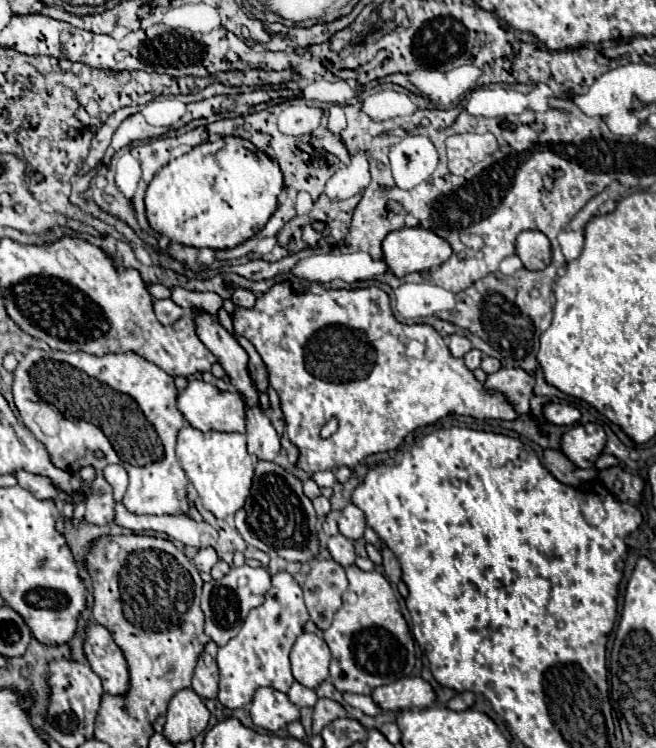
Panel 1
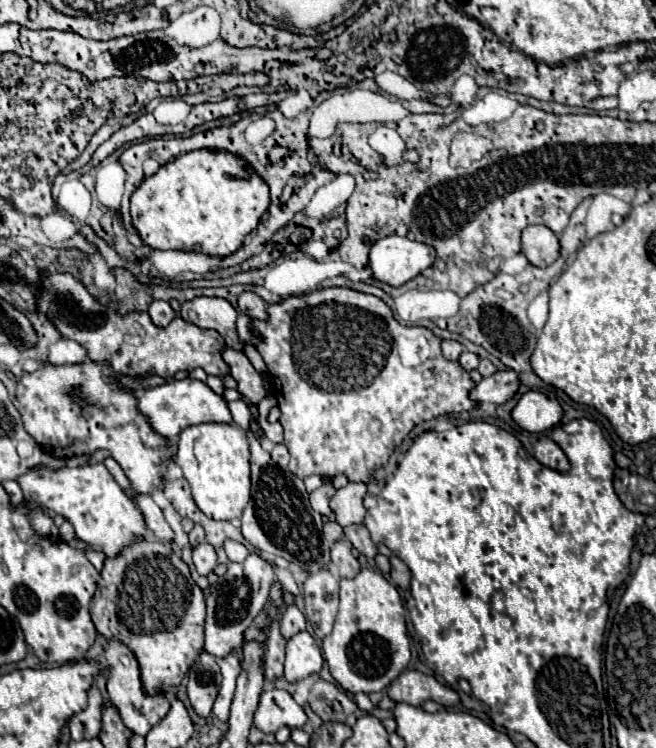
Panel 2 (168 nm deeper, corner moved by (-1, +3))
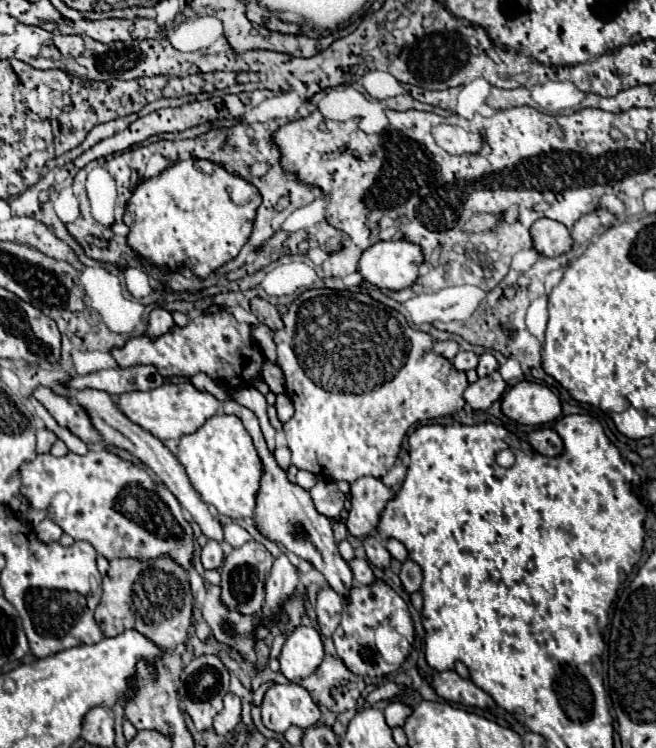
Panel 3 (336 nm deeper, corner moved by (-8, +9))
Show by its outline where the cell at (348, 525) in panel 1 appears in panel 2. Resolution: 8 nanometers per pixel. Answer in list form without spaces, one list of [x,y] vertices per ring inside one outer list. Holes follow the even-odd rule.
[[[351,524],[351,526],[345,526],[345,528],[343,528],[343,534],[345,534],[345,538],[347,538],[363,556],[367,556],[369,560],[375,558],[377,546],[375,546],[375,542],[371,540],[369,530],[367,530],[365,524]]]

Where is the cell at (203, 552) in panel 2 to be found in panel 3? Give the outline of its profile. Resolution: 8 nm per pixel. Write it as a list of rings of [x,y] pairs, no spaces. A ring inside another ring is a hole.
[[[208,540],[208,544],[202,548],[202,566],[206,570],[212,570],[212,568],[220,568],[222,562],[224,562],[222,546],[214,540]]]

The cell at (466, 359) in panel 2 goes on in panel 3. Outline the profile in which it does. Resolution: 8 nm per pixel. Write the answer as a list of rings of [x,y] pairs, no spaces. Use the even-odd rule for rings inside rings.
[[[458,352],[452,360],[454,368],[460,370],[460,372],[468,372],[468,370],[474,370],[476,364],[478,364],[478,356],[474,352]]]

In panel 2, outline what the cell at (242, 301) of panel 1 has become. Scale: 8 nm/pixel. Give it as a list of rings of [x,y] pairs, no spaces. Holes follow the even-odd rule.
[[[243,292],[239,296],[239,310],[243,314],[247,314],[249,318],[259,318],[259,320],[267,318],[267,314],[265,314],[265,300],[259,298],[255,292]]]

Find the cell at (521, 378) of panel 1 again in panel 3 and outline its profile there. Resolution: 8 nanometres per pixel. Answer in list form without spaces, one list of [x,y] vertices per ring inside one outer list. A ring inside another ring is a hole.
[[[498,372],[484,376],[470,384],[464,392],[464,400],[472,410],[488,410],[506,392],[506,382]]]

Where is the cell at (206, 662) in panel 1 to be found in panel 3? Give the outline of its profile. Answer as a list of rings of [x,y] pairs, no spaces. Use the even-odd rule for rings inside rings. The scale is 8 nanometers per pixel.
[[[214,654],[198,656],[182,670],[182,674],[180,674],[178,682],[176,682],[180,710],[186,712],[192,718],[198,732],[212,728],[214,716],[222,710],[222,698],[228,692],[228,684],[230,684],[230,674],[228,674],[224,662]]]

